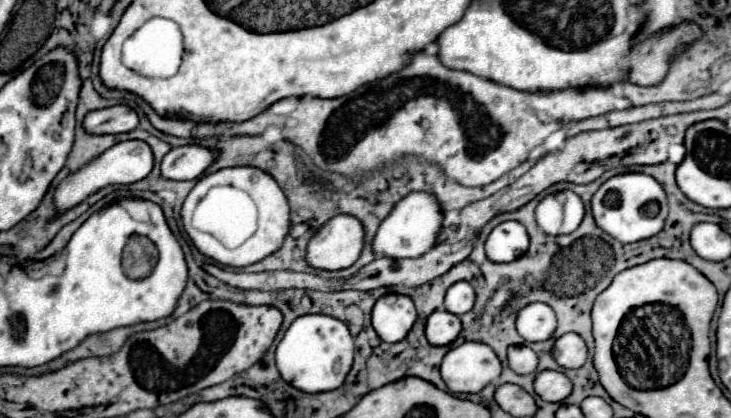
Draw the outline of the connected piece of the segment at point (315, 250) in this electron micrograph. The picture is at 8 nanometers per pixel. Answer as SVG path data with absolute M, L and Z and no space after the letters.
M340 214L328 220L308 242L308 266L344 270L352 266L364 246L364 228L358 218Z

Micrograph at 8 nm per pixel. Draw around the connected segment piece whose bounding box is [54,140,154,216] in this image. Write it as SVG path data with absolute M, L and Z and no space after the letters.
M126 140L126 142L118 142L116 146L108 148L104 154L96 156L92 162L84 164L80 170L76 170L74 174L66 176L54 192L54 208L56 208L56 216L68 212L70 208L78 206L80 202L84 202L88 196L96 194L98 190L112 186L112 184L132 184L138 182L142 178L146 178L152 170L154 158L152 158L152 150L146 142L140 140Z

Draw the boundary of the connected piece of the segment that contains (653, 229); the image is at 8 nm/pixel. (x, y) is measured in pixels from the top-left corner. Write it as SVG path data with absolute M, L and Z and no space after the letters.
M636 172L618 174L606 180L600 186L600 190L594 194L592 214L596 224L618 242L624 242L624 244L640 242L658 234L664 228L664 220L668 216L666 192L652 176L636 174Z

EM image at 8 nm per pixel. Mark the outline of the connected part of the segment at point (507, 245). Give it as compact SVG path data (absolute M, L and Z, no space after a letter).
M520 222L498 224L486 240L486 256L492 262L512 262L528 250L528 232Z

